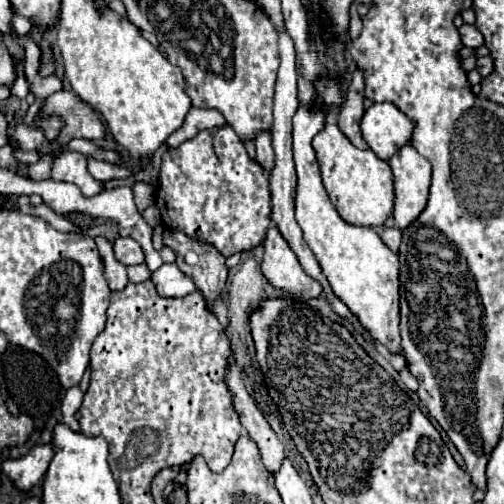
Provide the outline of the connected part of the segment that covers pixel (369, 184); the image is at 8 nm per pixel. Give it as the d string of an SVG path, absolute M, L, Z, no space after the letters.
M327 121L325 127L313 137L313 149L319 161L323 185L329 193L331 203L337 213L351 225L377 227L393 211L393 173L387 161L381 161L371 149L357 149L345 135L339 131L335 121Z

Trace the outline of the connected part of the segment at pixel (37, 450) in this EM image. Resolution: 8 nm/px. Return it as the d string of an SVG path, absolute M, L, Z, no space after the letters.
M37 445L25 457L3 459L1 469L15 483L19 491L27 493L31 487L35 487L43 479L51 463L51 455L53 455L51 445L41 445L41 447Z

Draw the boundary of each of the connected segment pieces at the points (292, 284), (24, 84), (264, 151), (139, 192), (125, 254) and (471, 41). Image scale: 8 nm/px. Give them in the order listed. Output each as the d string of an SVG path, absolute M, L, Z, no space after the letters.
M273 223L265 237L265 255L261 269L263 275L271 281L271 285L283 289L285 293L311 299L311 297L319 297L323 291L319 281L311 279L303 271L297 255L291 251L289 243L283 239L283 235Z
M17 69L17 77L15 77L15 85L13 85L13 89L11 89L11 95L13 95L13 97L19 97L19 99L25 99L27 93L29 93L29 89L31 89L29 79L25 77L23 69Z
M261 131L261 133L257 133L257 137L255 137L255 149L257 149L257 161L263 165L263 169L269 173L271 169L273 169L273 159L275 159L275 155L273 155L273 147L271 147L271 133L269 131Z
M137 181L133 185L133 193L135 193L135 203L137 209L143 213L151 203L153 203L153 195L155 195L155 187L145 183L145 181Z
M117 237L115 243L113 243L113 251L115 251L115 257L123 263L123 265L137 265L137 263L143 263L145 261L145 255L139 247L137 241L133 239L123 239L123 237Z
M463 23L463 25L459 27L459 35L461 35L463 45L469 47L469 49L477 49L477 47L483 45L483 35L477 31L475 25L467 25L467 23Z

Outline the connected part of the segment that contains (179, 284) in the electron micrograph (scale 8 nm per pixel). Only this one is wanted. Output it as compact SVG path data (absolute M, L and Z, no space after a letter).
M163 263L151 275L151 281L157 285L157 291L161 297L183 297L197 289L193 279L185 275L175 263Z

